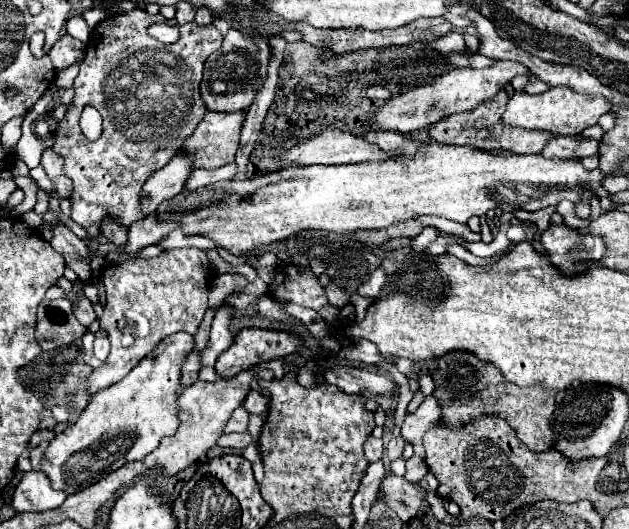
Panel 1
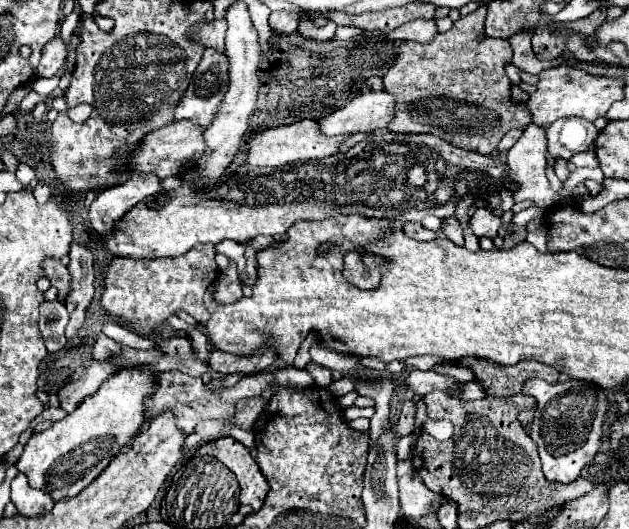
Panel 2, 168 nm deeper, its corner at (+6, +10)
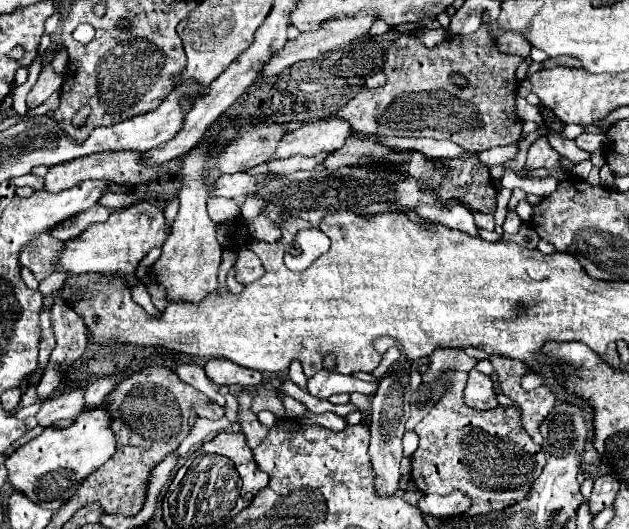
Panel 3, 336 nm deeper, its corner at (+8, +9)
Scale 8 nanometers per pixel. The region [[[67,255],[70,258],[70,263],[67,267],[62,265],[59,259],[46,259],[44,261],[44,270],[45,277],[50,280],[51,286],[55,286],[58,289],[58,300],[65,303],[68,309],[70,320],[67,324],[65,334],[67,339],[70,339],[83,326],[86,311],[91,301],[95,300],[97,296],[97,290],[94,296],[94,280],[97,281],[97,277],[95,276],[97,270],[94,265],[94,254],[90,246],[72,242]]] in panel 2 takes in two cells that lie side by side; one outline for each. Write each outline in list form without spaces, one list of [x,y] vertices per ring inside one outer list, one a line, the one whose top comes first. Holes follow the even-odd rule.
[[[72,242],[67,255],[70,258],[67,267],[72,275],[72,287],[65,302],[70,318],[65,334],[67,339],[70,339],[83,326],[86,311],[91,301],[95,300],[97,296],[97,290],[94,296],[94,280],[97,281],[95,276],[97,270],[94,265],[94,254],[90,246]]]
[[[59,259],[44,261],[45,277],[50,280],[51,286],[58,289],[58,300],[65,303],[72,287],[72,275],[68,267],[62,265]]]

